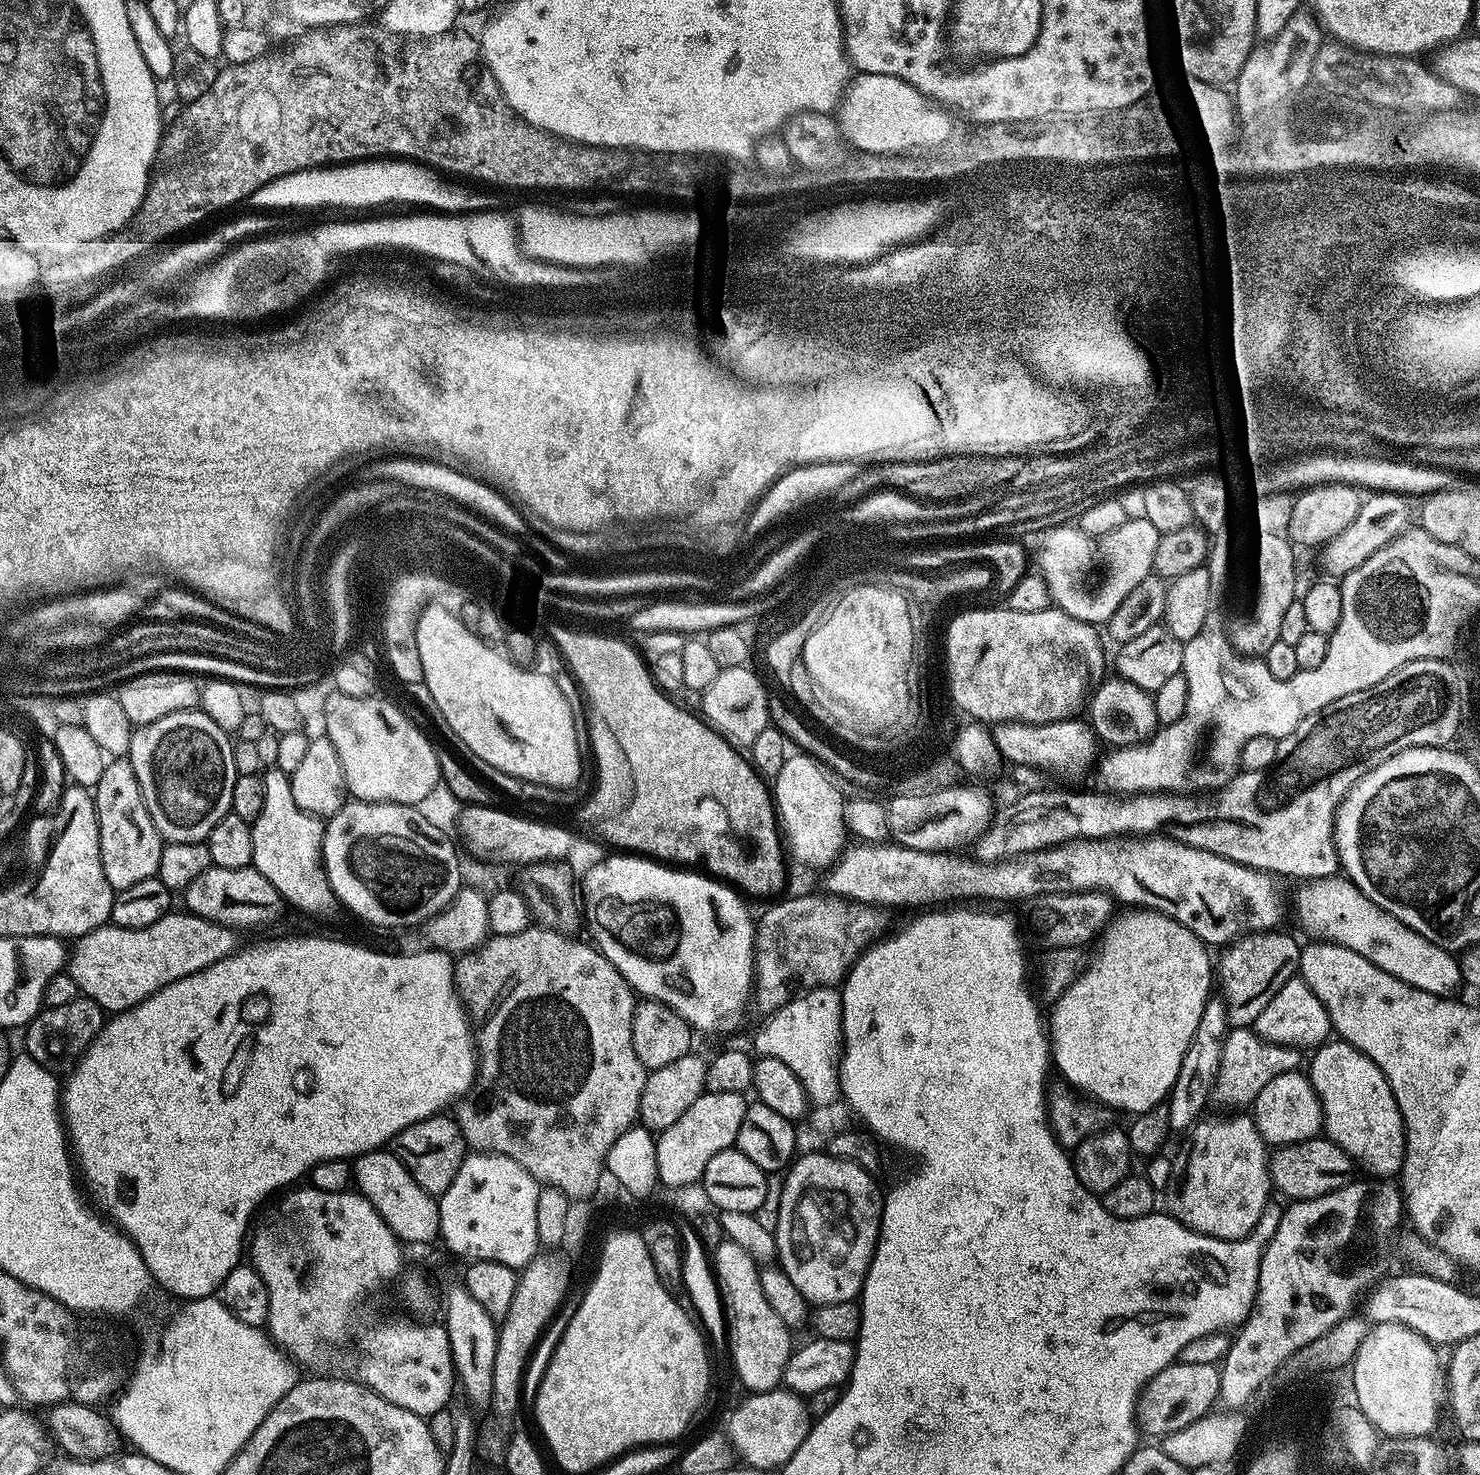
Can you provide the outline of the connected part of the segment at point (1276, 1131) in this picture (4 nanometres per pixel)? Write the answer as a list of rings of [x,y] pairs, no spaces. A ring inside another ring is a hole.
[[[1297,1070],[1278,1074],[1278,1078],[1270,1078],[1270,1082],[1262,1086],[1262,1094],[1258,1094],[1255,1104],[1251,1105],[1250,1115],[1256,1121],[1256,1129],[1264,1139],[1265,1145],[1297,1144],[1313,1139],[1321,1131],[1320,1100],[1312,1088],[1311,1079],[1302,1073],[1303,1071]]]

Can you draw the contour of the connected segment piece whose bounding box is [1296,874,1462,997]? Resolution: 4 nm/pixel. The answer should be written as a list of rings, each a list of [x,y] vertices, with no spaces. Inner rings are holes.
[[[1337,874],[1300,885],[1296,892],[1296,920],[1308,938],[1346,946],[1374,962],[1378,970],[1386,970],[1386,974],[1435,996],[1451,997],[1455,993],[1452,991],[1461,987],[1460,961],[1449,949],[1430,942],[1430,938],[1422,938],[1406,922],[1398,922],[1394,914],[1383,912],[1351,880]]]

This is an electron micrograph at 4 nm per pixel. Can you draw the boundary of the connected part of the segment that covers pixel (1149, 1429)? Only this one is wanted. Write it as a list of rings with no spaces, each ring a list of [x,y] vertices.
[[[1173,1362],[1144,1383],[1144,1389],[1136,1398],[1136,1427],[1143,1435],[1145,1432],[1148,1436],[1163,1438],[1212,1412],[1212,1403],[1219,1400],[1220,1369],[1217,1365],[1190,1366]]]

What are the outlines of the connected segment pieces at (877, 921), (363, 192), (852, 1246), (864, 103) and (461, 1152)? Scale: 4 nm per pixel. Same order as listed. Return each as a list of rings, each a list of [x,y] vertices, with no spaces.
[[[831,894],[824,896],[781,899],[776,902],[781,904],[766,909],[755,921],[754,992],[756,988],[756,1004],[764,1014],[778,1011],[794,993],[839,985],[858,957],[889,931],[889,909]]]
[[[382,160],[307,168],[271,180],[248,196],[247,205],[256,210],[278,210],[274,208],[320,208],[338,206],[340,208],[370,208],[382,204],[420,204],[432,210],[432,200],[436,200],[436,188],[450,190],[450,183],[436,174],[421,171],[408,160],[392,160],[388,164]]]
[[[819,1151],[801,1155],[787,1169],[784,1178],[780,1209],[776,1212],[776,1224],[774,1223],[779,1267],[783,1268],[790,1282],[802,1290],[809,1305],[855,1301],[864,1291],[864,1279],[880,1237],[884,1196],[876,1185],[877,1177],[852,1160],[840,1160]]]
[[[861,72],[848,80],[853,86],[841,112],[844,132],[864,148],[893,149],[941,140],[941,107],[935,106],[919,88],[886,74]]]
[[[437,1114],[406,1126],[406,1130],[397,1134],[394,1141],[395,1154],[406,1166],[414,1182],[437,1198],[450,1190],[450,1182],[454,1182],[454,1174],[458,1174],[466,1155],[464,1135],[455,1119],[451,1115],[444,1115],[448,1114]]]

